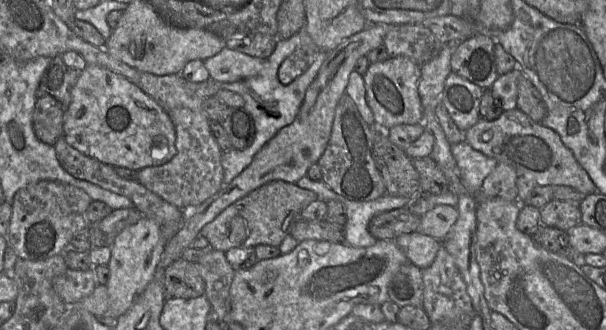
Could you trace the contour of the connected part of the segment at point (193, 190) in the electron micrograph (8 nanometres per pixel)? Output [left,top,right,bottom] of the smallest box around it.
[135,72,223,210]

